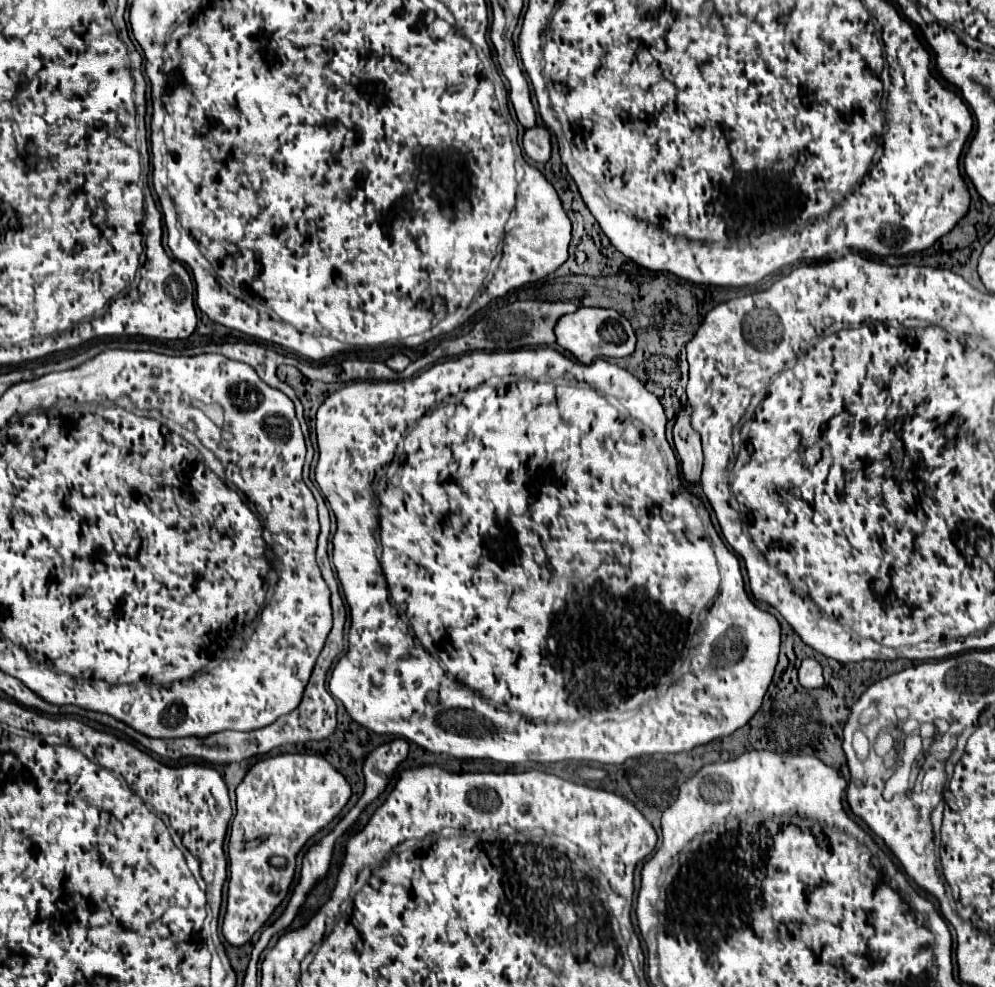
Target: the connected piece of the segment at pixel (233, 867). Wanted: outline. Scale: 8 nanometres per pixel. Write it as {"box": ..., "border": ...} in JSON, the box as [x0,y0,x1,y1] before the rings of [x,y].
{"box":[222,754,352,946],"border":[[[278,754],[256,762],[244,780],[236,788],[236,816],[232,818],[228,860],[230,860],[230,882],[228,882],[228,906],[222,924],[226,942],[232,946],[246,944],[252,934],[270,918],[274,908],[286,898],[290,882],[294,878],[296,854],[300,848],[326,824],[340,814],[346,806],[352,790],[344,776],[322,756],[312,754]]]}

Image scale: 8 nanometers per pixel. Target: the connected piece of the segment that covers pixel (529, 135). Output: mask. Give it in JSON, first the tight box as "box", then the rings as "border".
{"box":[522,126,552,164],"border":[[[534,126],[534,128],[526,130],[522,146],[530,160],[534,160],[538,164],[544,164],[550,160],[550,152],[552,152],[550,132],[544,126]]]}

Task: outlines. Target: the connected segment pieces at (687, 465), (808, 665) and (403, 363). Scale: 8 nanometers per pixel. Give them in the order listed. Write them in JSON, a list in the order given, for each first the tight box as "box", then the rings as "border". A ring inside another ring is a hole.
[{"box":[674,410,704,486],"border":[[[686,410],[678,416],[678,420],[674,424],[674,446],[676,446],[676,452],[678,452],[680,462],[682,462],[684,480],[690,486],[700,484],[704,458],[702,458],[702,448],[700,448],[700,438],[692,430]]]},{"box":[798,658,824,688],"border":[[[806,658],[802,664],[800,664],[800,670],[798,670],[798,682],[800,686],[804,688],[820,688],[824,684],[824,676],[822,676],[822,666],[812,660],[812,658]]]},{"box":[386,354,410,372],"border":[[[396,354],[396,356],[390,356],[386,360],[386,366],[392,368],[392,370],[396,370],[396,372],[404,372],[408,364],[410,364],[410,360],[404,354]]]}]

